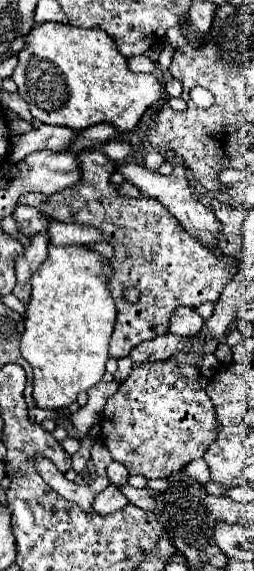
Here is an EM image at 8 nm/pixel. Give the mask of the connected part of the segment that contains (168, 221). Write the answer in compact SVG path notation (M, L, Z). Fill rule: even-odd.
M80 151L80 181L54 195L28 193L20 197L20 205L36 207L60 223L80 223L102 231L106 241L114 247L114 257L108 261L112 275L108 281L116 303L116 325L110 339L110 357L126 357L138 343L154 339L168 331L168 317L178 305L200 307L210 301L216 303L224 287L232 281L232 271L238 271L234 257L216 257L204 249L192 235L180 229L180 223L156 199L130 199L116 195L116 185L110 183L114 163L100 151ZM126 287L140 289L140 301L130 305L122 293Z

